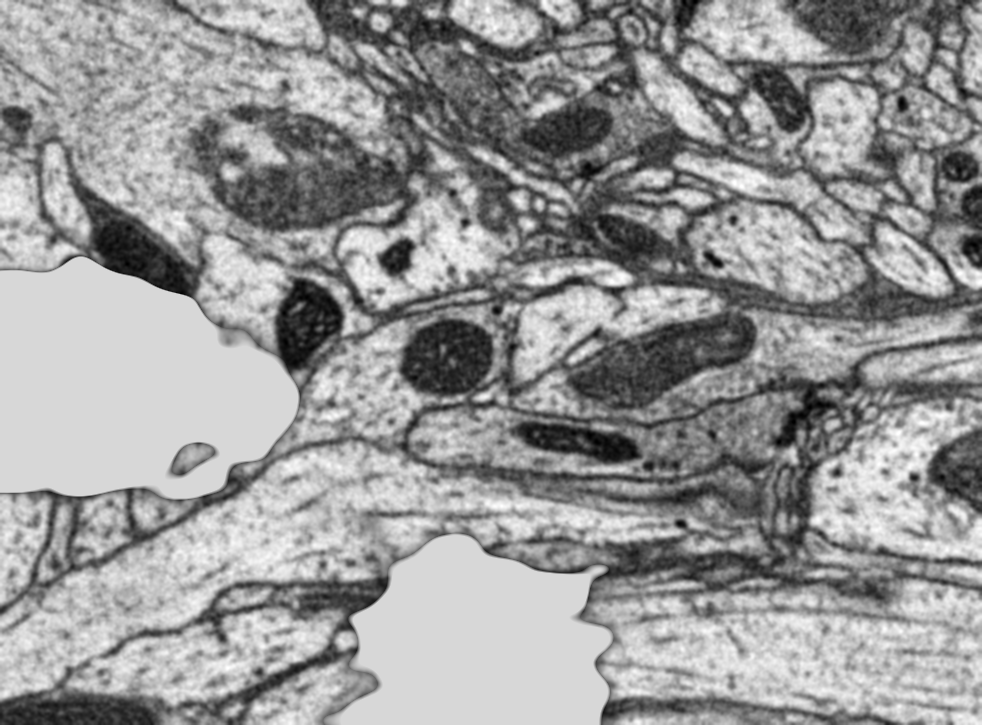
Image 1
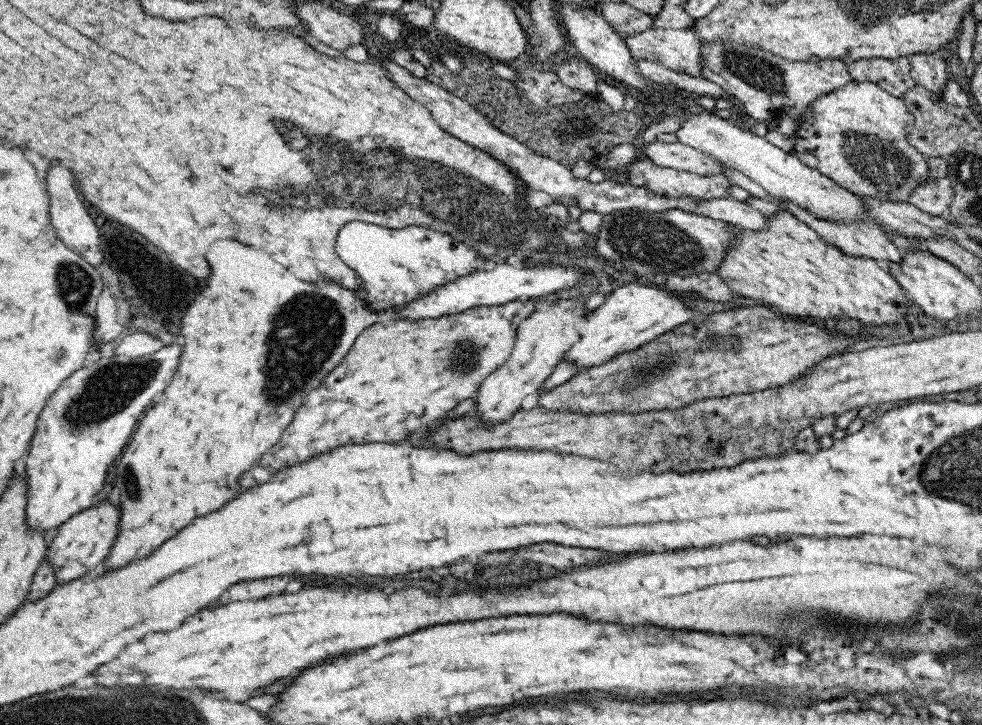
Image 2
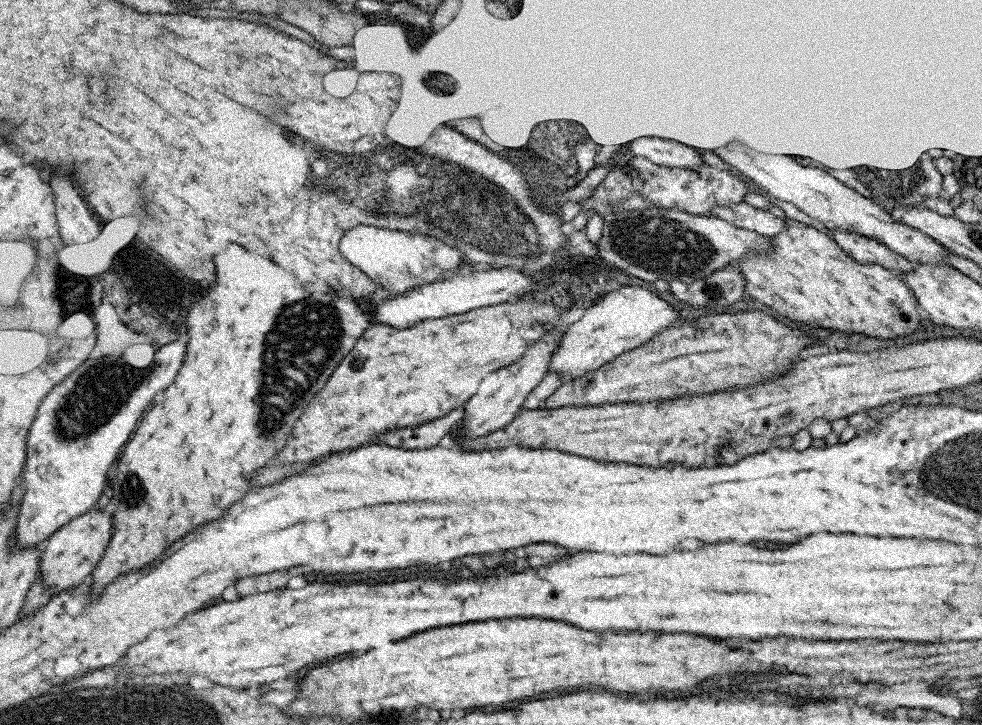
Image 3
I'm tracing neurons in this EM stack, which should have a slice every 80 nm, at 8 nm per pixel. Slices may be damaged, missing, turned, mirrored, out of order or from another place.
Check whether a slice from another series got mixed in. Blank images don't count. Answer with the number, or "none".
none

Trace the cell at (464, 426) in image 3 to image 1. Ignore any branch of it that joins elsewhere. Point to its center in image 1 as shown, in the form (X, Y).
(551, 324)

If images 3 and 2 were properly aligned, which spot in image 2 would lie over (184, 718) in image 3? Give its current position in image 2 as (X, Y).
(184, 718)

